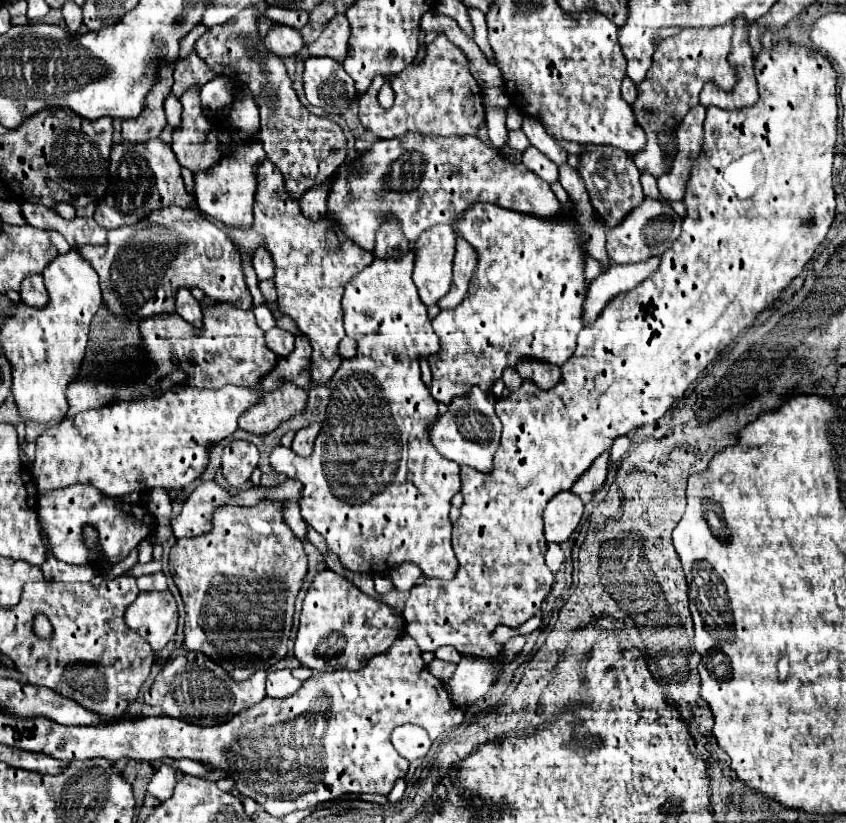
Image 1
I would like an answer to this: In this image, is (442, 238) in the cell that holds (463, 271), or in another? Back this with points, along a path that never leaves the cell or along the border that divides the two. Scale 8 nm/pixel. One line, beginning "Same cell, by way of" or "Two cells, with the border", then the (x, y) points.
Two cells, with the border (437, 305), (440, 298), (448, 294), (453, 284), (453, 261), (457, 235)

